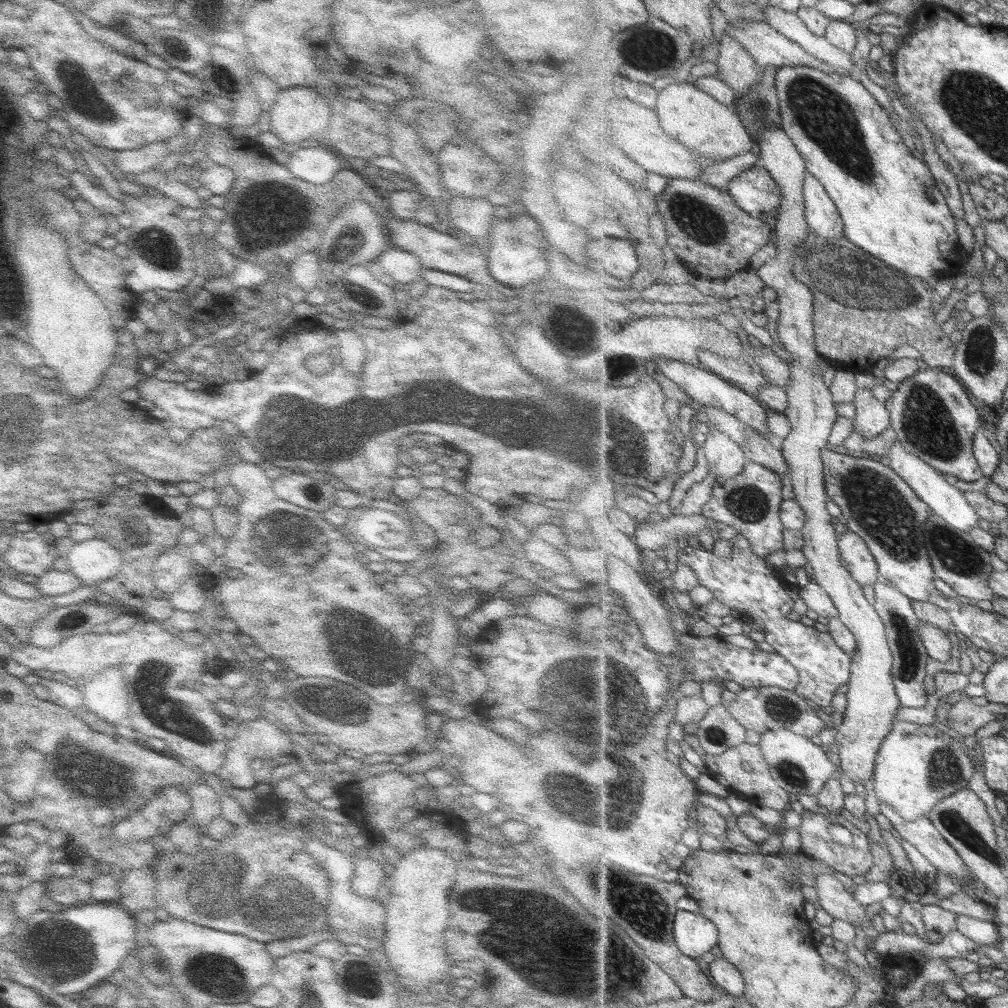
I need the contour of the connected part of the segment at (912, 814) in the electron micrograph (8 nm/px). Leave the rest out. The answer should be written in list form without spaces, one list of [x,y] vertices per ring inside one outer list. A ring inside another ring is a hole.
[[[897,719],[892,732],[886,737],[880,748],[874,786],[876,786],[876,794],[878,794],[881,804],[888,804],[904,820],[914,822],[920,816],[931,816],[932,809],[935,809],[944,800],[944,797],[968,789],[970,780],[974,778],[975,769],[976,764],[974,764],[972,753],[963,745],[961,737],[943,729],[940,725],[926,726]]]

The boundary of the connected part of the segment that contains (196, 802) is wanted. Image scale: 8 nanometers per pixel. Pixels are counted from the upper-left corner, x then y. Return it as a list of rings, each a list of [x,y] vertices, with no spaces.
[[[200,784],[196,788],[188,788],[188,795],[192,799],[192,810],[190,817],[193,822],[196,822],[198,828],[204,826],[206,829],[208,823],[216,816],[220,816],[222,810],[221,800],[218,792],[210,785]]]

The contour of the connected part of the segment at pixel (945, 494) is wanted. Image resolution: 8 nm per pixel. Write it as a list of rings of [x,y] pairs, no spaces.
[[[898,440],[890,448],[887,457],[890,460],[889,465],[904,480],[910,483],[910,486],[920,495],[920,498],[924,499],[924,502],[927,502],[931,506],[933,514],[938,516],[938,518],[942,518],[952,529],[967,534],[972,532],[974,527],[979,526],[982,516],[978,514],[978,508],[968,500],[966,492],[953,486],[946,480],[946,475],[943,475],[944,472],[938,470],[923,458],[918,457],[918,455],[912,454],[912,451],[908,451]]]

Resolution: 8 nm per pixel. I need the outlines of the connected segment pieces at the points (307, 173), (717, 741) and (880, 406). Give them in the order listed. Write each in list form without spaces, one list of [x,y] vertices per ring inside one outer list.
[[[297,146],[296,152],[287,156],[286,163],[287,168],[290,168],[296,177],[301,177],[315,186],[330,183],[334,176],[337,176],[338,170],[342,170],[340,156],[328,150],[326,146],[300,150]]]
[[[720,704],[709,708],[696,736],[708,755],[719,755],[744,744],[748,729],[731,715],[729,707]]]
[[[862,388],[854,402],[857,417],[853,420],[855,431],[868,441],[892,428],[891,412],[887,401],[880,402],[872,389]]]

